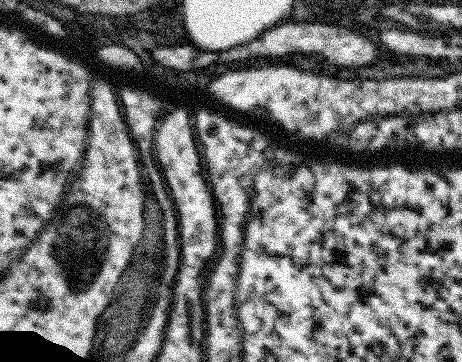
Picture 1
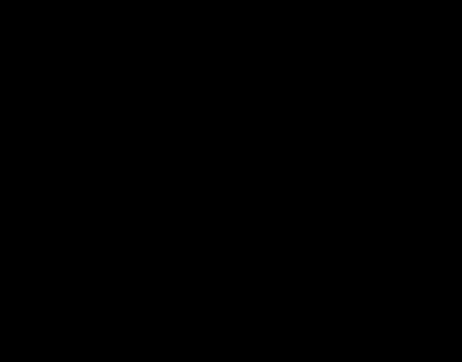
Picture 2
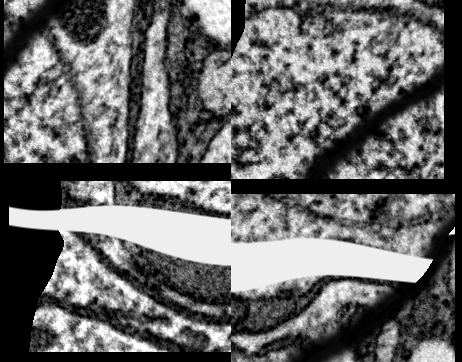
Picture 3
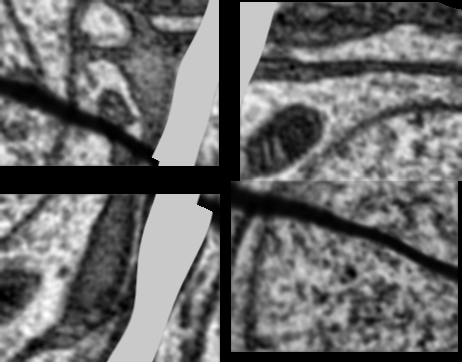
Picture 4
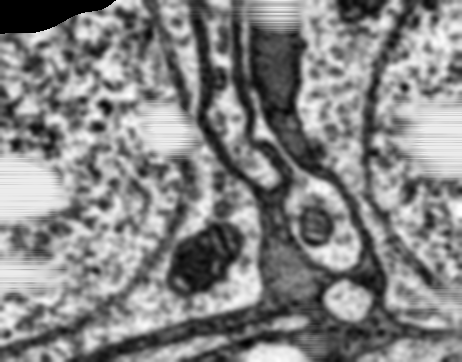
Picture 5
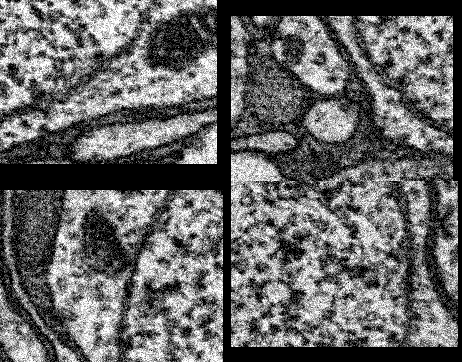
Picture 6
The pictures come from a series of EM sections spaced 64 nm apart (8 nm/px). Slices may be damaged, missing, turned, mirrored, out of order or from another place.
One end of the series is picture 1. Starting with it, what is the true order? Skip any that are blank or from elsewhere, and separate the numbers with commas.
1, 6, 5, 3, 4

